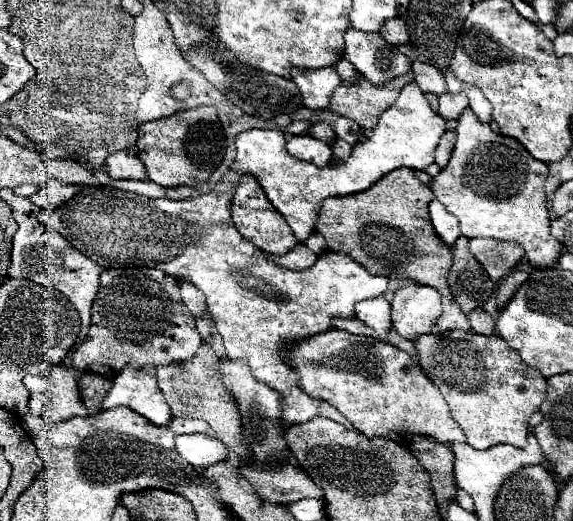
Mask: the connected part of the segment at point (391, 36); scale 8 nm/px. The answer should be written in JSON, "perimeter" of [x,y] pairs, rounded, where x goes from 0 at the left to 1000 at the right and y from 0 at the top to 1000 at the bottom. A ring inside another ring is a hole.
{"perimeter":[[[689,31],[689,35],[679,35],[668,42],[661,65],[668,69],[668,77],[675,77],[679,84],[700,84],[700,88],[689,88],[693,96],[721,107],[721,88],[710,84],[714,81],[714,69],[710,69],[710,50],[707,50],[707,38],[700,31]]]}

